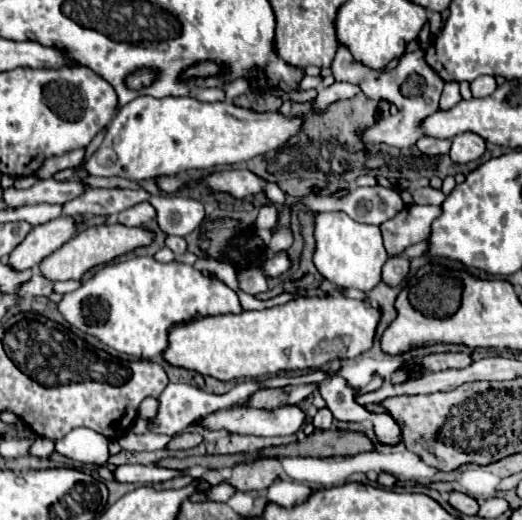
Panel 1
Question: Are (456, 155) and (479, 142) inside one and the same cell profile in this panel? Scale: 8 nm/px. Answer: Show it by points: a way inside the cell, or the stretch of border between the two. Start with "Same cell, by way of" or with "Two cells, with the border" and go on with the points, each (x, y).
Same cell, by way of (457, 154), (470, 139)

